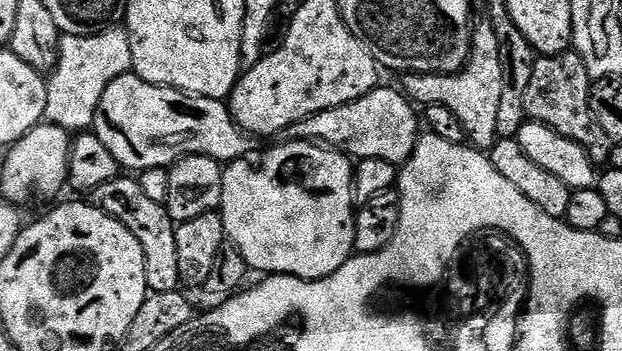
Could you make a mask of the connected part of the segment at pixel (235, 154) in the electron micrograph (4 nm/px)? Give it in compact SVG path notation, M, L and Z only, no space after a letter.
M137 74L116 78L104 90L92 132L104 142L112 158L134 174L153 168L169 169L185 156L207 156L219 162L239 160L252 148L251 137L243 132L223 101L144 82Z

